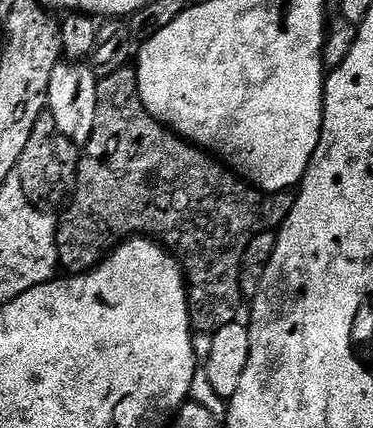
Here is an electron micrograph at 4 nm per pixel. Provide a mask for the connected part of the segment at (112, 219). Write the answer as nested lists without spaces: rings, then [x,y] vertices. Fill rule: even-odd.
[[[128,67],[121,71],[113,71],[113,75],[102,78],[97,87],[97,119],[93,119],[93,135],[89,135],[86,146],[79,158],[79,174],[75,177],[75,187],[70,194],[69,204],[62,210],[62,212],[64,211],[63,218],[60,216],[57,221],[55,242],[59,252],[59,263],[68,274],[88,273],[104,257],[118,249],[123,242],[130,241],[132,237],[142,235],[148,239],[154,238],[164,249],[174,254],[178,264],[183,267],[183,276],[187,288],[187,306],[191,308],[191,324],[194,332],[214,335],[221,327],[236,324],[238,317],[235,316],[239,313],[239,304],[244,304],[245,298],[241,291],[239,272],[245,255],[245,247],[249,247],[249,243],[256,234],[274,230],[280,223],[286,222],[287,216],[295,210],[295,199],[296,194],[291,191],[274,195],[264,193],[261,188],[236,175],[226,164],[216,160],[212,154],[200,149],[197,145],[192,145],[190,141],[184,141],[178,133],[168,129],[164,122],[158,121],[144,107],[143,101],[139,97],[139,74],[134,68]]]

